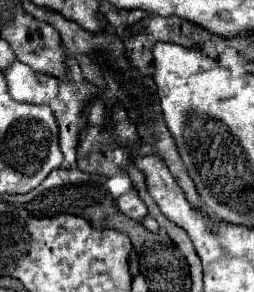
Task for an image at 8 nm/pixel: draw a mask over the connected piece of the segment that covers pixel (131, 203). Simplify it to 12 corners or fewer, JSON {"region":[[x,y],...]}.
{"region":[[131,188],[117,198],[117,206],[125,216],[143,220],[147,206]]}

